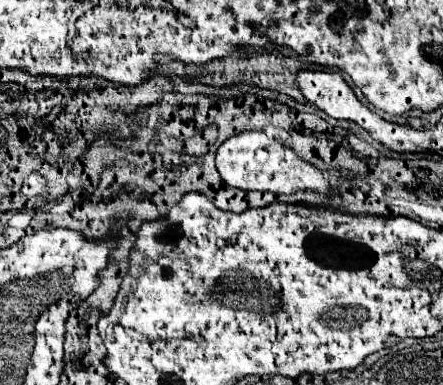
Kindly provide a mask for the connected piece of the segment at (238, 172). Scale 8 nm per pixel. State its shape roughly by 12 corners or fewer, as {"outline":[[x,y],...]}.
{"outline":[[264,132],[226,138],[216,168],[228,186],[330,192],[318,168]]}

